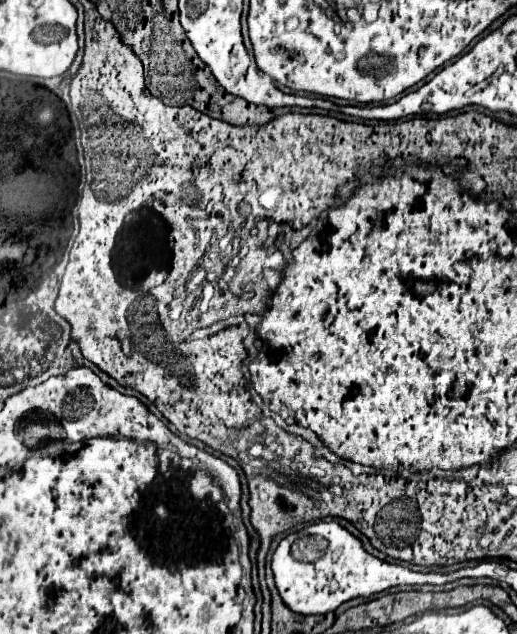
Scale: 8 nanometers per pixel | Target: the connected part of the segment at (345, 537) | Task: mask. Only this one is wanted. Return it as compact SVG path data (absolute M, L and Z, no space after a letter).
M322 520L316 524L308 524L298 532L286 534L274 550L272 556L272 572L278 594L282 602L296 614L326 614L336 610L340 604L352 598L368 598L372 594L380 594L392 586L416 586L416 584L446 584L460 578L482 578L496 576L498 564L480 562L474 568L462 568L452 574L436 574L436 572L414 572L406 566L388 564L374 556L370 556L360 540L352 536L346 528L342 528L334 520Z

